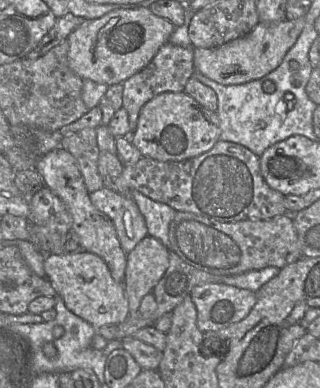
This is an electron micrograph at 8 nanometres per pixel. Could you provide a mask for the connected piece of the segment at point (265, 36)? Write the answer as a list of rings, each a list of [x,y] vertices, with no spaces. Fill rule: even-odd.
[[[304,17],[272,23],[259,21],[248,34],[221,46],[194,48],[194,67],[202,75],[223,85],[243,84],[262,78],[280,65],[287,51],[296,42],[304,25]]]

